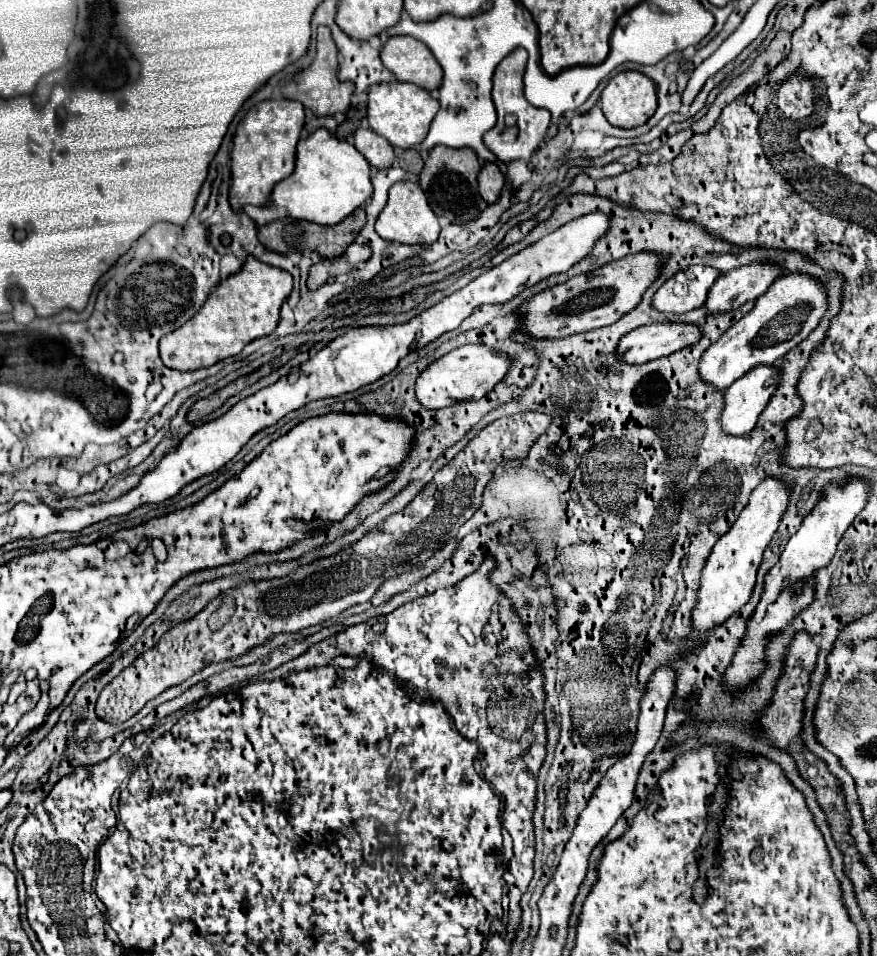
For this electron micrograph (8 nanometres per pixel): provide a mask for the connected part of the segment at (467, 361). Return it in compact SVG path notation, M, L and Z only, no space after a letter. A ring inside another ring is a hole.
M488 345L458 347L422 371L422 375L416 381L416 397L426 409L450 407L466 399L482 399L484 395L494 391L494 387L500 381L504 381L510 365L512 359L506 353L494 351Z

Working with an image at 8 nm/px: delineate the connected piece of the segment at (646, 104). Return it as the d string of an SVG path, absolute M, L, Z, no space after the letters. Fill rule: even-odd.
M638 71L618 73L604 87L602 97L604 117L616 127L644 125L656 111L656 87Z

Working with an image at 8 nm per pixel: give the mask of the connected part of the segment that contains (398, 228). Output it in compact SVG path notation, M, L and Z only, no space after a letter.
M400 181L390 189L390 199L376 221L376 233L386 241L396 241L404 245L418 245L418 243L430 245L438 239L438 233L440 233L438 217L430 209L426 195L422 193L418 183Z

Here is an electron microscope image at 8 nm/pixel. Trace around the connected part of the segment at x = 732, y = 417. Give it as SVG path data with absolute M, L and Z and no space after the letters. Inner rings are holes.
M764 363L752 367L744 377L734 381L724 393L726 407L724 407L722 417L720 417L722 429L726 429L726 433L730 433L730 435L746 435L746 433L750 433L756 427L760 413L766 409L770 397L778 389L778 385L780 385L778 367L776 365L764 365Z

